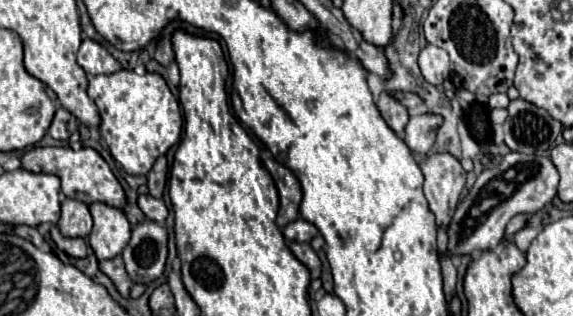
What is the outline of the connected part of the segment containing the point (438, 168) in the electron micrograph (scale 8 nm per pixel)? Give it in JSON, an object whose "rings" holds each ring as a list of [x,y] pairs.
{"rings":[[[427,154],[421,162],[421,172],[425,176],[425,196],[429,200],[429,208],[437,218],[437,224],[449,226],[451,216],[457,208],[459,194],[465,186],[465,170],[461,162],[451,154]]]}

